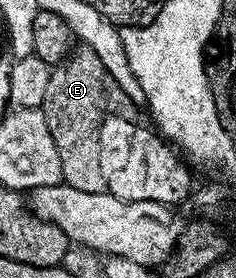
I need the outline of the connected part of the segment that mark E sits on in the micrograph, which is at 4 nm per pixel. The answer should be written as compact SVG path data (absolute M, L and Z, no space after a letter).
M81 45L79 49L73 52L72 58L53 69L42 109L61 157L63 183L78 192L107 193L107 182L100 163L100 140L92 130L90 132L90 125L99 125L115 107L129 109L132 103L116 81L108 77L106 68L102 68L102 60L94 56L92 49L86 45Z

